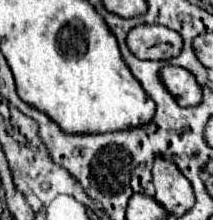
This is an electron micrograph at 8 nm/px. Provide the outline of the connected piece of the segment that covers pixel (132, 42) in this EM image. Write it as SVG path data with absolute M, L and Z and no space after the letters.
M142 24L132 28L126 36L126 44L140 60L170 60L182 50L180 34L158 24Z

